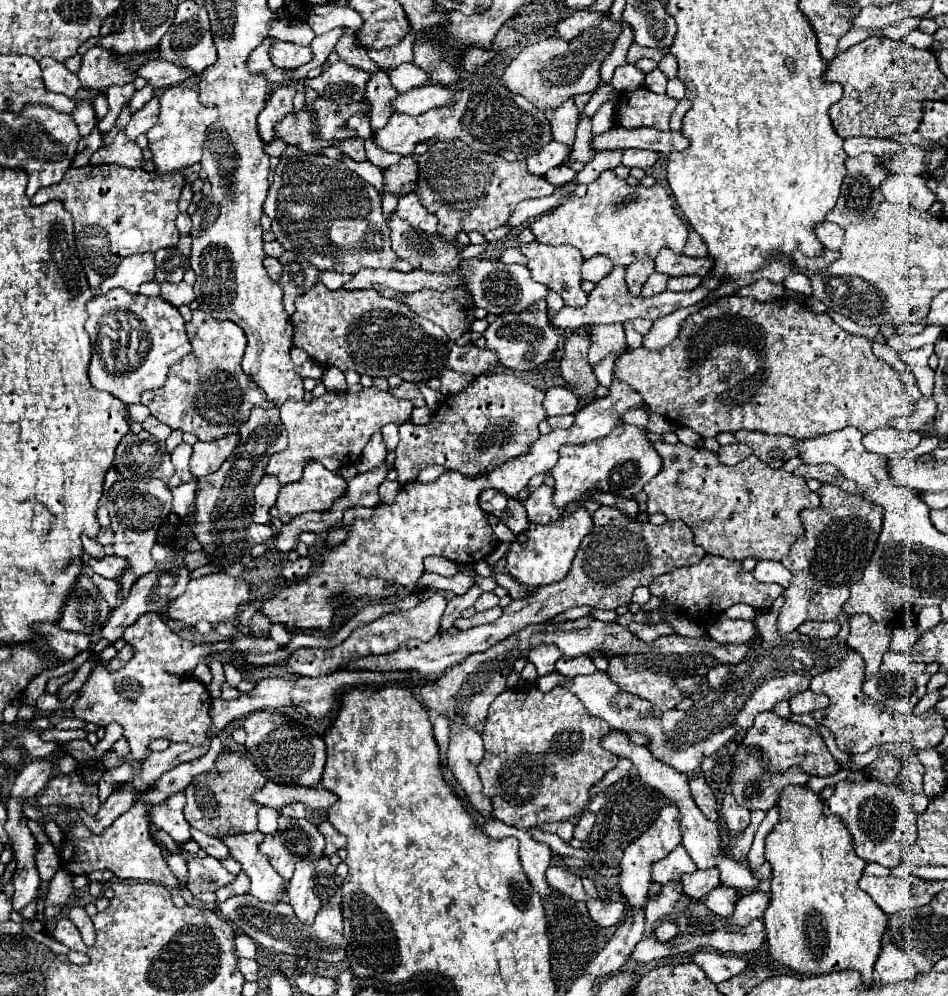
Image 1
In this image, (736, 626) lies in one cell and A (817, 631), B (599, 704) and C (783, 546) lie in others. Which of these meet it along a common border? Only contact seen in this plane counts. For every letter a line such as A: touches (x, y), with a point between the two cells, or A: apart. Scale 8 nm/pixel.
A: apart
B: touches (755, 630)
C: apart

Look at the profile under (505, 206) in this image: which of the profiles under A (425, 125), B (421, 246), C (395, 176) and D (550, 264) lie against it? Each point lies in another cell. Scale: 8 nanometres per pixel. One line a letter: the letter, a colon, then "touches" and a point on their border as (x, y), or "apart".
A: touches (478, 150)
B: touches (445, 240)
C: touches (417, 173)
D: apart

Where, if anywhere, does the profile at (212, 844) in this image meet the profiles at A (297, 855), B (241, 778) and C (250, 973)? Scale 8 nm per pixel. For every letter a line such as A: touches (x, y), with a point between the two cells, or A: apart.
A: apart
B: touches (204, 832)
C: apart

